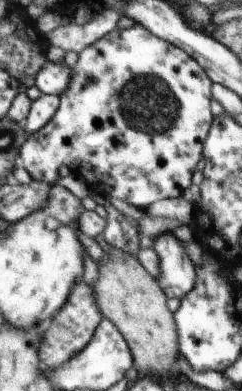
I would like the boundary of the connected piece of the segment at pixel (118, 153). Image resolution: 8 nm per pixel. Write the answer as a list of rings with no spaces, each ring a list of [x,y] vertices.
[[[135,24],[131,28],[117,29],[106,33],[93,45],[78,53],[77,63],[70,66],[70,69],[71,79],[69,80],[69,87],[67,87],[67,91],[63,91],[59,96],[60,104],[56,114],[53,115],[53,119],[39,131],[28,134],[28,138],[19,150],[17,164],[21,165],[33,180],[54,186],[61,177],[59,174],[59,155],[63,159],[63,155],[69,153],[69,155],[73,155],[73,163],[77,163],[77,159],[79,159],[79,165],[89,165],[90,173],[89,176],[84,176],[85,180],[87,180],[87,177],[89,179],[93,177],[91,181],[95,184],[100,183],[101,191],[103,189],[111,191],[111,194],[114,194],[117,199],[123,199],[129,205],[135,205],[142,211],[156,201],[178,198],[185,189],[191,187],[193,173],[197,170],[196,166],[200,157],[203,157],[203,143],[205,143],[205,139],[207,139],[211,129],[211,123],[213,123],[213,116],[211,115],[211,86],[213,82],[209,79],[203,67],[197,63],[196,59],[193,59],[191,55],[187,55],[183,49],[175,47],[173,43],[153,35],[151,31],[147,31],[142,25]]]

